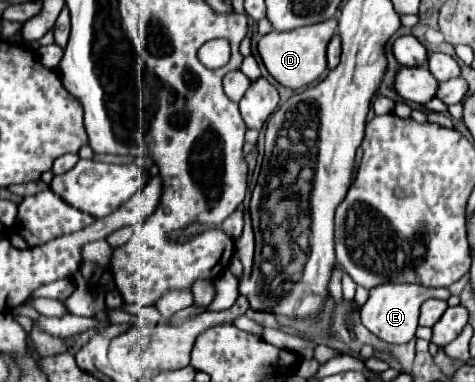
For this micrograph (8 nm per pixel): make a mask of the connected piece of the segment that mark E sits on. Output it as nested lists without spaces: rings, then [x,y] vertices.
[[[382,284],[382,286],[376,286],[374,290],[370,290],[370,296],[362,286],[358,286],[354,300],[360,306],[366,302],[360,308],[360,318],[362,318],[362,324],[372,334],[376,334],[378,338],[382,338],[384,342],[390,342],[390,344],[404,344],[404,342],[410,342],[414,338],[414,334],[416,334],[418,314],[420,314],[422,302],[426,302],[428,298],[448,300],[448,296],[450,294],[448,294],[446,288],[430,290],[430,288],[424,288],[422,284]]]

